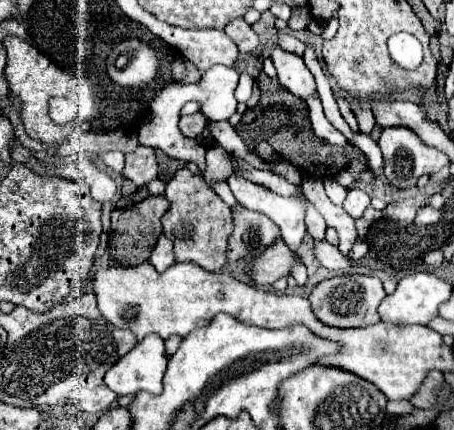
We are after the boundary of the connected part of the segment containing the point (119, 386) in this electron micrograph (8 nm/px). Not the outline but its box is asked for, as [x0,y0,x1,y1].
[104,334,166,396]

